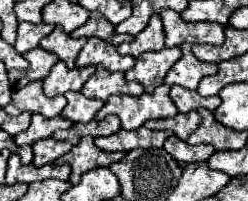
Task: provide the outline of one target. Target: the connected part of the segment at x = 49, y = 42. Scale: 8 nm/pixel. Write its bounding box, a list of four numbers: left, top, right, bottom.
[41,26,87,66]

